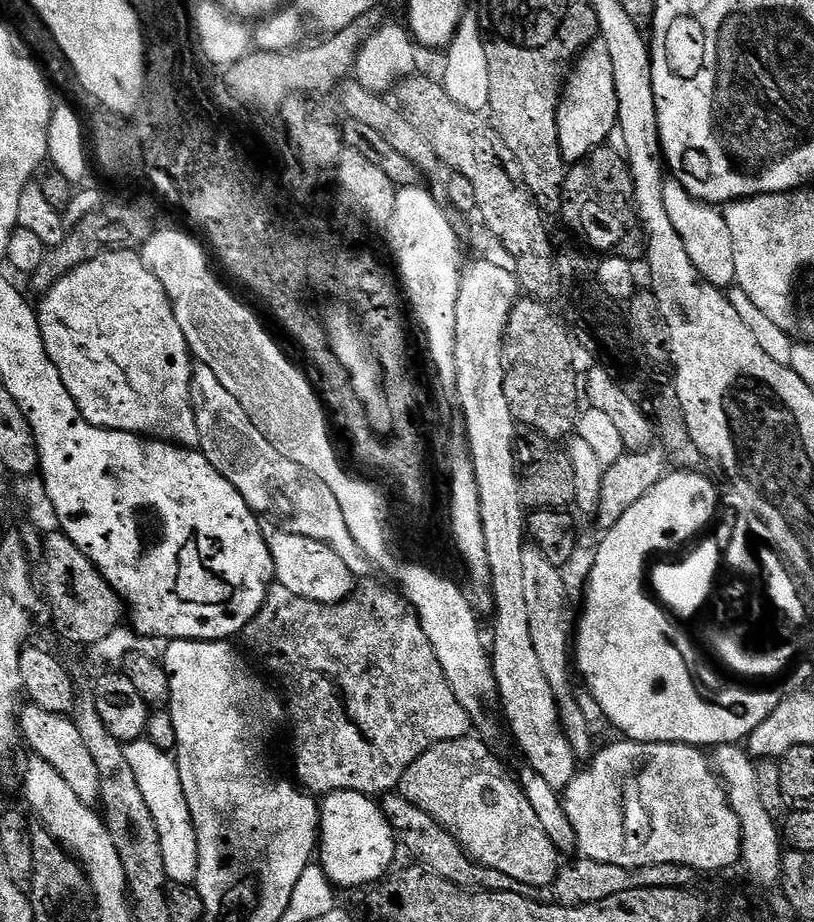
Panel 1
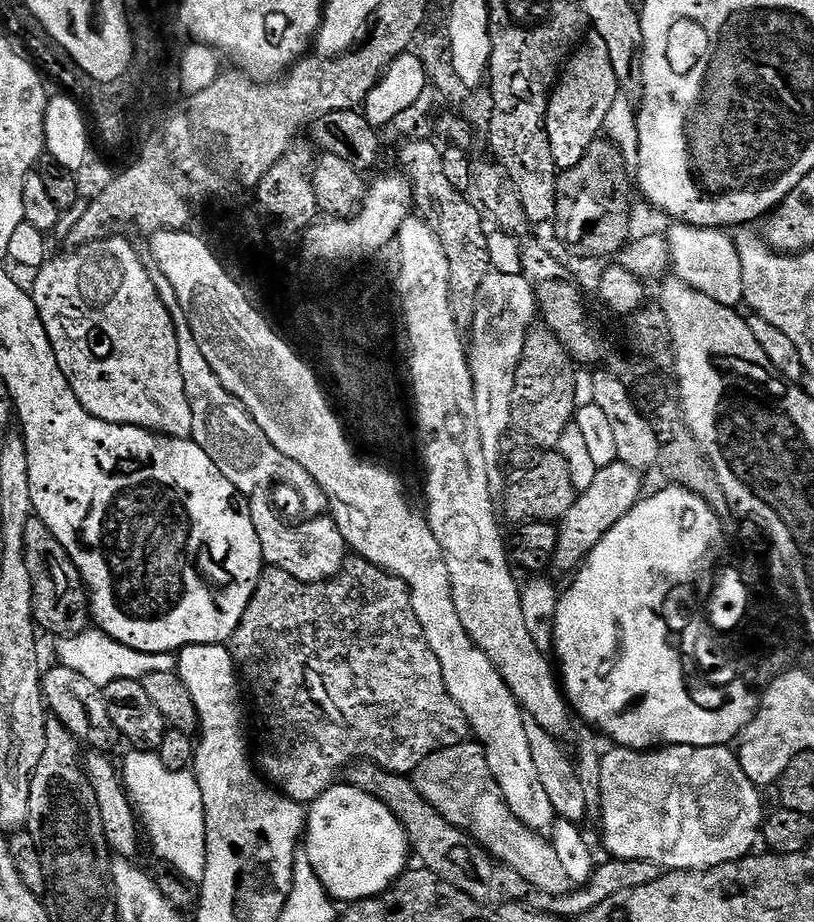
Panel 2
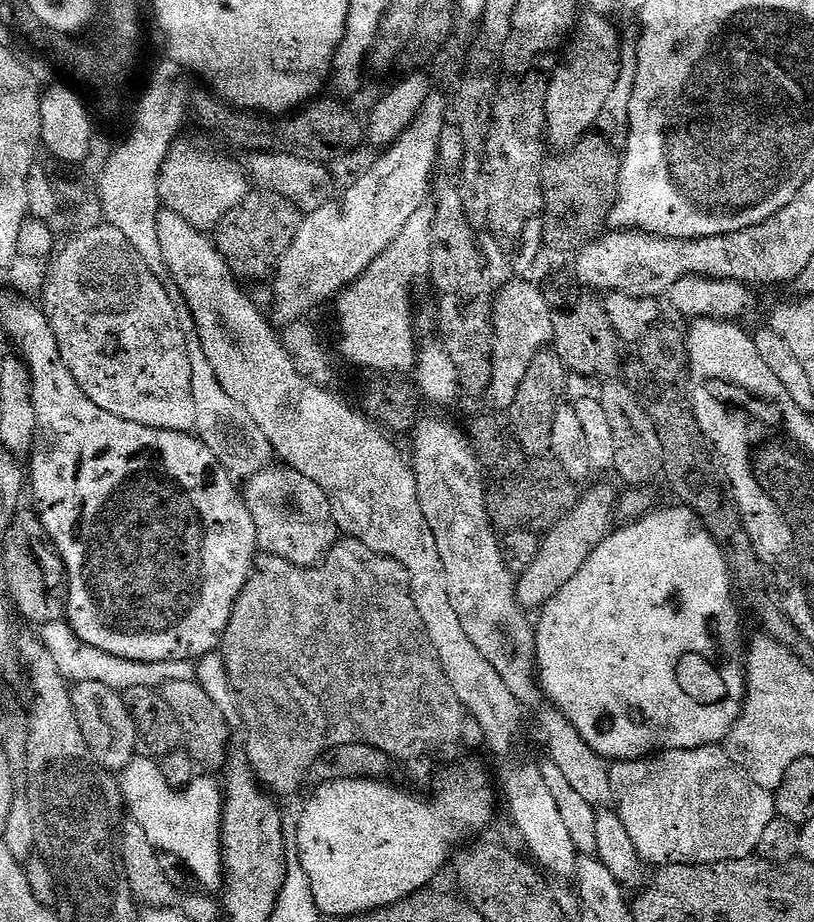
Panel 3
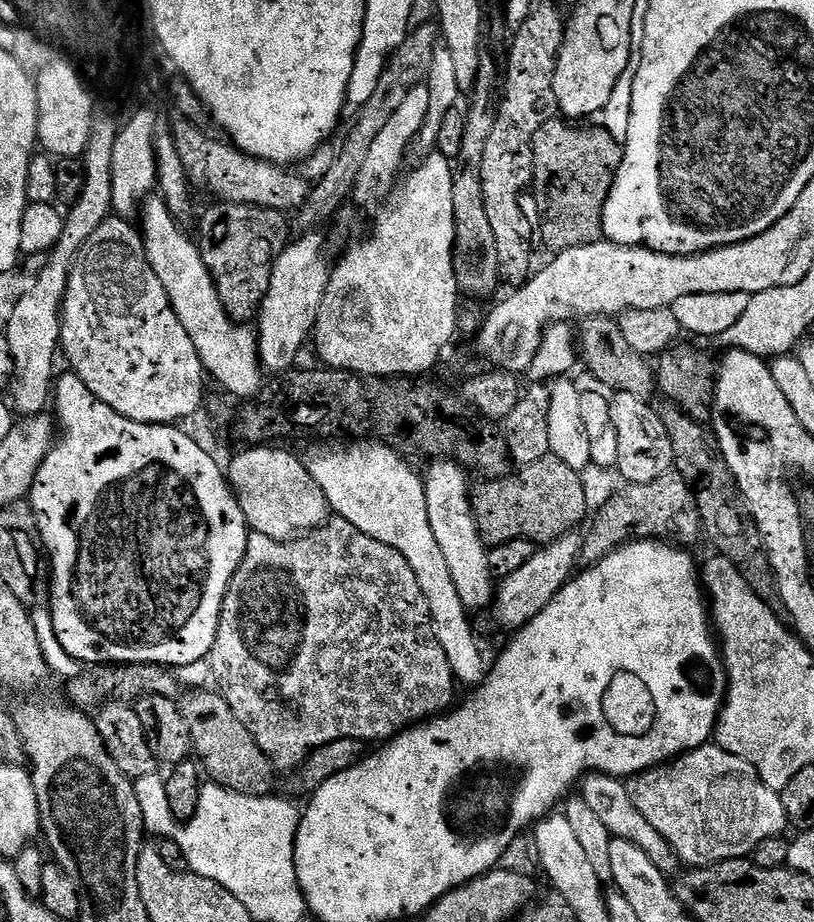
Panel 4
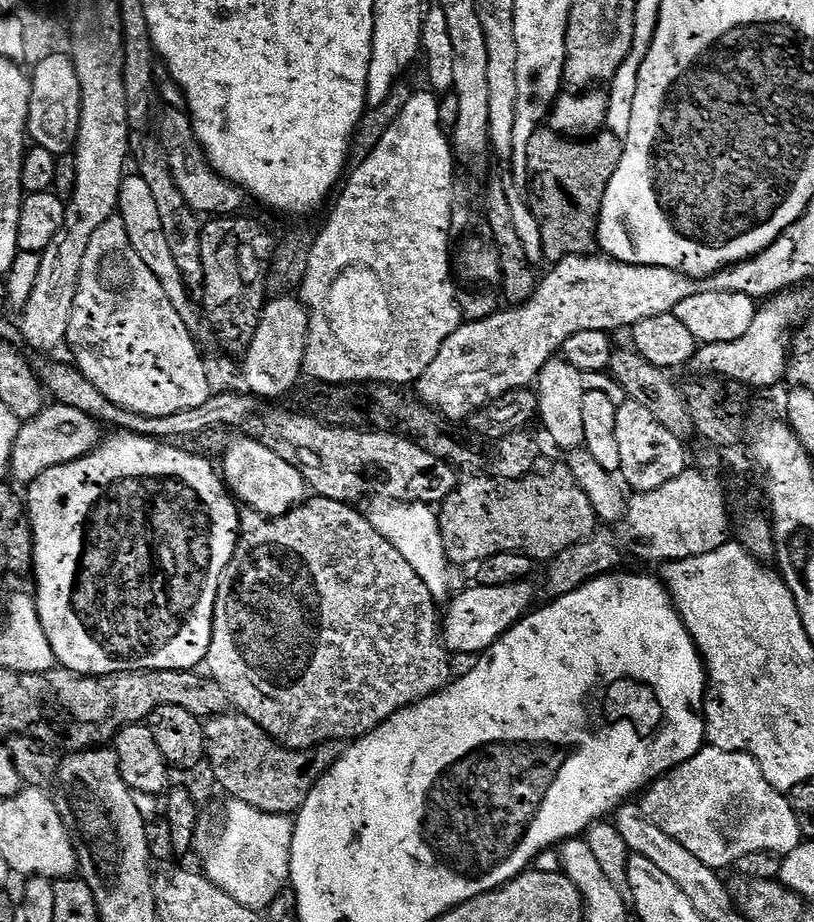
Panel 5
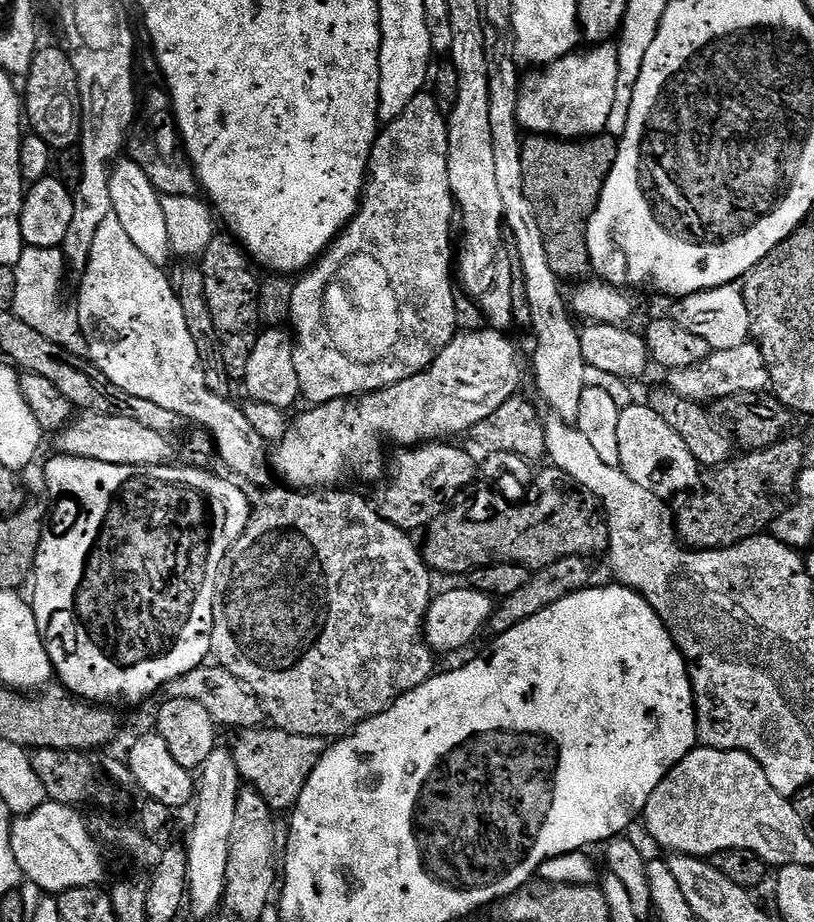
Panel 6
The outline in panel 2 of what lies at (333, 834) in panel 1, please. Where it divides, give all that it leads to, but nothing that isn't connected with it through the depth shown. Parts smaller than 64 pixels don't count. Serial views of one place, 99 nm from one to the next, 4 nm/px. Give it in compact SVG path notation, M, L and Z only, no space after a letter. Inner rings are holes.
M343 782L327 788L307 809L306 848L307 844L307 867L337 902L382 894L409 867L408 835L398 818L378 798Z

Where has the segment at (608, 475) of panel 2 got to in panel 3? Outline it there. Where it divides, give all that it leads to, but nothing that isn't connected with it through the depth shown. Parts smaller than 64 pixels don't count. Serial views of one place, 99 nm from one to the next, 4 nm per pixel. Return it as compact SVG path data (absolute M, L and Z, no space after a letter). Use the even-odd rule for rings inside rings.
M596 484L585 496L583 493L577 499L574 510L570 510L570 514L566 514L558 526L543 533L534 566L519 573L516 580L516 597L525 610L543 609L550 598L554 598L554 594L558 594L558 590L562 590L562 586L566 586L566 582L570 582L570 578L574 578L574 574L586 566L586 558L590 558L590 554L594 554L596 547L613 531L612 519L615 521L618 516L617 499L617 489L612 489L608 484Z

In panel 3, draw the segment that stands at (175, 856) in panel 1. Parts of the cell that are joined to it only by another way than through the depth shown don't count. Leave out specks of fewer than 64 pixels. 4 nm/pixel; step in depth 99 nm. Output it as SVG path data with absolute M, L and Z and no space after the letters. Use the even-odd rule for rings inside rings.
M137 758L119 773L120 789L131 819L138 821L142 830L157 850L178 854L195 874L197 881L208 888L219 889L222 884L222 849L220 846L220 817L222 788L211 780L211 775L200 774L188 786L176 791L162 778L159 763Z

